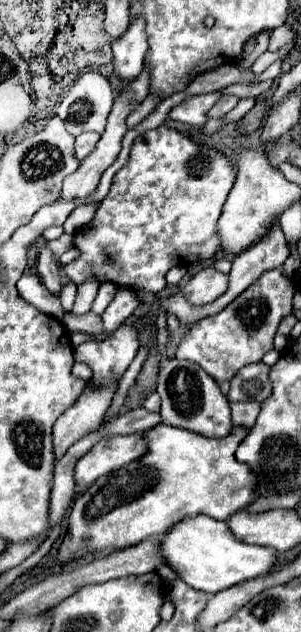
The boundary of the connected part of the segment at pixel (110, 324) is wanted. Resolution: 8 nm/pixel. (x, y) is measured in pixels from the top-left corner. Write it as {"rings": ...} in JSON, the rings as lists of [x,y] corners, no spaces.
{"rings":[[[118,288],[114,300],[110,302],[110,306],[106,308],[106,312],[102,314],[102,320],[104,320],[104,328],[106,332],[114,332],[126,318],[132,316],[132,312],[136,310],[140,302],[136,300],[134,292],[132,290],[126,290],[126,288]]]}

